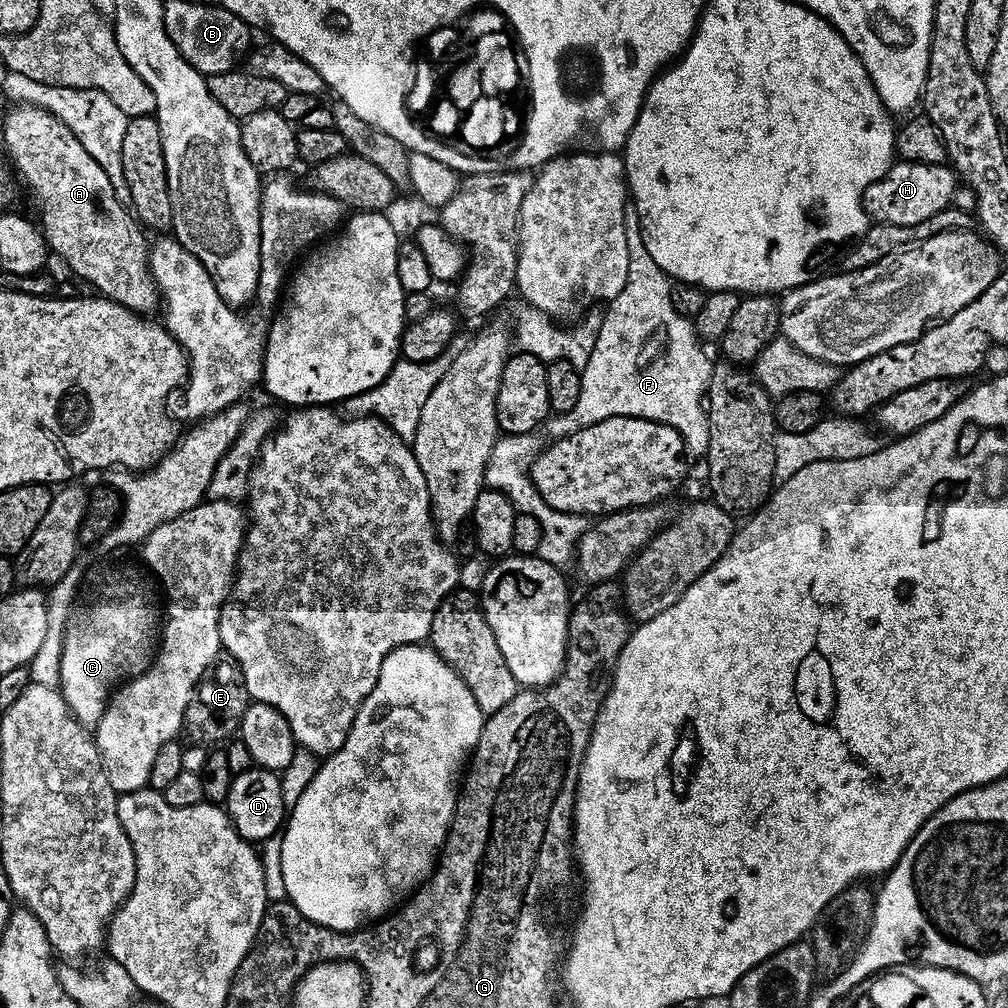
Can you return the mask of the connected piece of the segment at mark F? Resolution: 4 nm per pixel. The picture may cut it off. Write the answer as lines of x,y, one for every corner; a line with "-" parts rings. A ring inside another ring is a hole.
628,218
624,221
624,229
626,230
626,242
628,243
628,273
626,274
626,286
616,296
611,297
608,308
608,313
605,314
604,320
599,321
600,329
598,330
598,338
594,342
594,353
590,354
590,361
586,364
584,369
581,369
580,377
582,378
582,390
578,394
578,403
570,410
555,413
551,415
545,423
544,430
550,434
551,439
560,439
568,436
570,433
576,433
578,430
586,426
597,424
604,421
608,417
630,416
641,417
644,420
660,421
663,424
668,424
680,432
683,437
685,447
689,453
705,455
708,451
709,444
709,418
706,405
706,393
708,391
708,383
712,377
712,370
714,367
714,360
711,360
706,353
700,349
701,341
698,339
695,329
693,328
693,321
687,316
680,316
680,312
676,309
676,304
672,301
672,288
670,278
658,266
658,262
654,262
654,258
650,258
650,254
644,245
644,239
640,233
640,223
635,218

